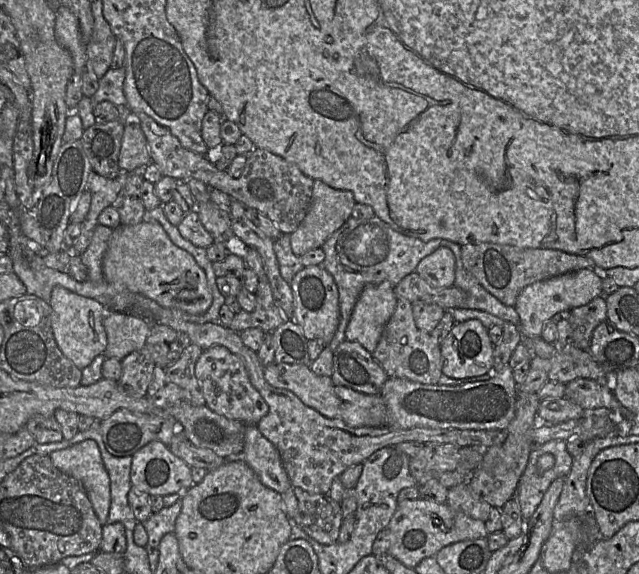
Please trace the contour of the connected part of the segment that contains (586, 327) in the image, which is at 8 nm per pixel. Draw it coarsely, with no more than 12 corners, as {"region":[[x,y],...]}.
{"region":[[605,296],[570,310],[572,344],[589,351],[607,320]]}

